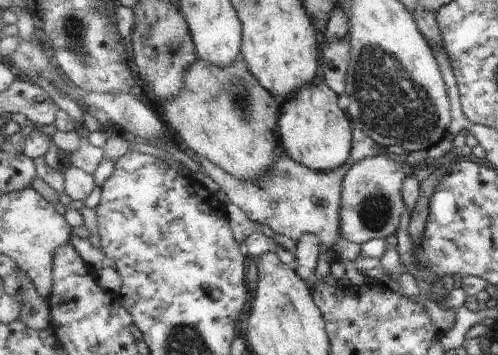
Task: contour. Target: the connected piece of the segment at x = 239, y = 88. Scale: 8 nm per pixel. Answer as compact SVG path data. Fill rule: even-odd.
M198 58L184 80L186 88L179 95L168 99L165 108L166 120L182 136L188 151L211 160L242 182L255 183L256 179L271 173L275 162L285 153L279 135L282 101L258 82L243 58L227 67L214 66Z

